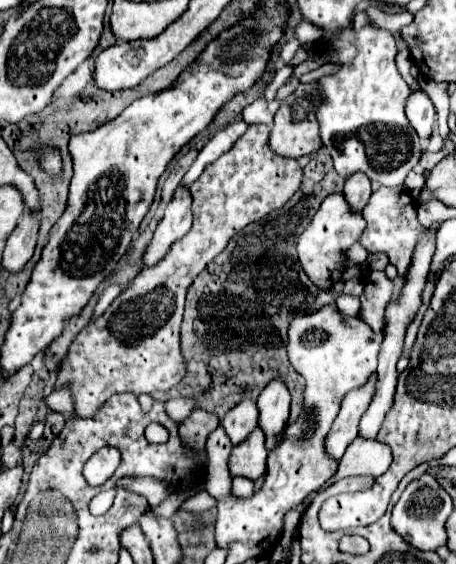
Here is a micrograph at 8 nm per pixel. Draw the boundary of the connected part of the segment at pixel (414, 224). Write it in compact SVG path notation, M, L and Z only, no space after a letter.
M380 186L370 202L366 204L362 216L366 218L368 226L360 238L360 244L368 250L368 252L384 252L390 262L396 266L398 270L398 282L404 284L404 278L410 270L410 264L412 264L412 254L414 254L414 248L416 248L416 242L418 238L422 236L422 232L426 230L428 234L436 234L438 226L440 224L432 224L428 228L424 228L418 218L415 215L416 205L414 200L409 200L410 198L406 195L402 196L402 190L400 188L384 188Z

